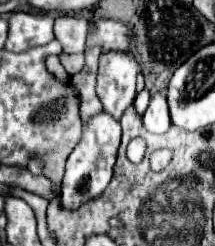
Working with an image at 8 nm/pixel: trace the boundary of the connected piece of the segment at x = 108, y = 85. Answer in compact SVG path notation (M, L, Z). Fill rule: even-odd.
M102 53L96 79L96 95L104 111L120 119L124 109L134 103L138 59L132 53Z

